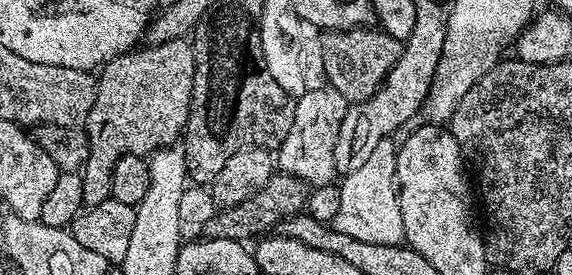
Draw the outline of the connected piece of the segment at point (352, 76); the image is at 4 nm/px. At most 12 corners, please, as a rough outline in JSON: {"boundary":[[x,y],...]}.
{"boundary":[[367,26],[321,38],[327,86],[349,105],[384,84],[402,43]]}

